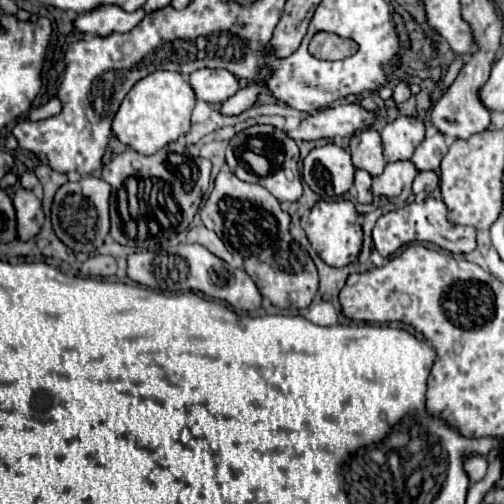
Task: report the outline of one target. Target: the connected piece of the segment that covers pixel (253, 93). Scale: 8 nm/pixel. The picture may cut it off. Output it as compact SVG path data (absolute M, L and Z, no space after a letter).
M250 81L246 87L242 87L234 97L226 99L220 105L222 115L240 115L256 105L260 93L266 91L266 81Z

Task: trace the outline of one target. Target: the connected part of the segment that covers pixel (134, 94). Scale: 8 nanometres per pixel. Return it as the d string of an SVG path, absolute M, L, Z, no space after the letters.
M154 71L140 79L124 97L114 117L112 131L124 145L136 149L142 155L152 155L190 131L190 115L194 103L194 89L182 75L174 71Z

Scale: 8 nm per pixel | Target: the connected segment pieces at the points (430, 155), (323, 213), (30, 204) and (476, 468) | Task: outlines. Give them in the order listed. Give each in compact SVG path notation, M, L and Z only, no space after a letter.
M434 133L432 137L426 137L426 139L416 147L412 161L414 161L416 169L420 169L420 171L430 169L430 171L436 171L436 173L438 173L440 161L442 161L442 157L446 155L446 151L448 151L448 145L446 145L446 141L444 141L444 135L442 135L442 133Z
M318 201L310 211L306 235L320 259L332 267L350 265L362 249L362 227L358 223L358 211L352 201Z
M18 189L14 195L14 207L16 207L18 239L30 241L32 237L38 235L44 221L40 199L28 189Z
M472 455L472 457L466 459L464 469L470 475L470 481L472 483L478 483L486 475L486 459L484 457L478 457L478 455Z

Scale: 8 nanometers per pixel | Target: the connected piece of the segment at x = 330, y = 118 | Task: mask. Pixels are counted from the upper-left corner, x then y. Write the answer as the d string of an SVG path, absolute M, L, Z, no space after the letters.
M338 105L322 109L314 115L308 115L308 121L302 121L298 135L294 139L334 139L348 137L362 125L374 123L374 113L362 105Z

